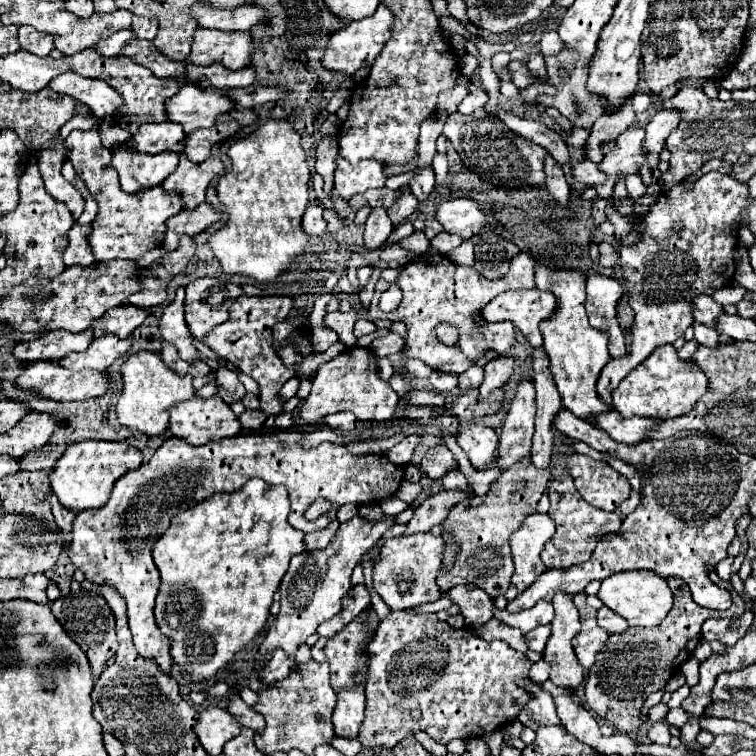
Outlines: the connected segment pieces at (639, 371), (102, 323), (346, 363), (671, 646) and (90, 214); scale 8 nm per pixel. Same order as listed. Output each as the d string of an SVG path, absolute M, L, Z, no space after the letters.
M668 344L662 348L656 348L642 364L638 364L628 378L624 378L618 388L612 392L614 396L614 410L620 412L622 418L642 416L642 418L676 418L688 414L694 404L700 400L700 396L706 392L708 380L698 370L698 366L690 360L680 360L676 350Z
M118 306L118 308L110 308L110 312L106 312L106 316L94 320L90 324L94 338L106 336L106 334L116 334L118 338L128 338L150 314L150 310L146 308L138 308L138 306Z
M356 346L348 348L346 352L342 352L340 356L322 364L316 370L316 376L312 380L312 392L298 408L298 418L300 418L298 422L306 426L310 422L320 422L328 414L350 410L358 420L388 424L396 412L396 406L398 406L398 394L390 388L388 382L380 380L374 354L366 348Z
M710 568L709 578L712 582L715 582L715 584L725 588L732 594L734 604L732 604L728 610L716 612L716 610L706 610L706 608L698 606L698 604L692 600L692 596L690 596L688 584L686 584L682 578L668 578L668 586L670 586L670 590L672 590L672 594L674 594L674 606L672 606L672 610L668 612L668 616L666 616L658 626L654 626L654 628L628 628L628 630L622 632L622 634L610 634L610 638L606 640L606 644L604 644L604 648L602 648L600 662L596 660L596 662L588 668L588 672L586 672L586 702L588 702L588 706L590 706L590 710L592 710L594 714L598 714L602 720L614 724L616 730L626 732L626 734L640 730L640 726L642 726L642 722L640 722L640 708L642 708L644 700L646 700L652 692L658 692L658 690L678 672L678 668L694 654L696 646L698 646L700 640L702 640L700 628L702 628L702 624L704 624L708 618L734 618L734 616L742 616L742 614L744 614L744 600L742 600L742 596L734 590L731 582L722 580L714 568Z
M78 186L78 192L80 192L82 198L86 200L86 208L84 208L82 216L78 218L78 224L90 224L90 222L94 220L94 216L96 216L96 202L92 200L90 192L86 190L86 186Z

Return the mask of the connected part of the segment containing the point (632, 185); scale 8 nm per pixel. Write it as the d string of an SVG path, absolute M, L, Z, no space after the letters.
M630 174L630 176L624 178L624 182L626 182L626 188L628 188L628 196L630 196L632 200L638 200L640 196L646 194L646 186L642 184L640 174Z

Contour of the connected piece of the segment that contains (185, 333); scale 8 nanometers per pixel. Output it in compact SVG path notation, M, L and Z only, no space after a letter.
M184 286L176 288L174 302L170 302L164 308L160 318L160 334L166 342L178 348L178 354L182 360L194 360L200 356L198 350L192 346L192 336L184 320Z

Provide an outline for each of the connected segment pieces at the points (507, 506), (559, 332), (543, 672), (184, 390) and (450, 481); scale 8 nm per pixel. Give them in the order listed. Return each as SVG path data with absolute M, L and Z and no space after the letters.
M514 464L500 474L484 498L474 496L450 510L450 516L442 522L442 532L446 532L448 538L458 540L460 554L454 572L440 572L436 578L442 592L448 592L458 584L474 584L490 594L490 598L504 596L514 572L508 538L526 516L536 512L536 504L552 478L552 468L554 464L548 464L546 470L538 470L534 464Z
M536 264L534 272L536 272L536 288L550 290L558 302L554 314L550 318L542 320L540 330L544 336L544 348L550 356L550 368L552 368L554 382L558 386L560 398L562 398L562 406L578 418L592 420L592 416L610 410L610 408L606 408L606 404L602 404L602 400L598 400L598 394L594 388L594 384L600 376L600 370L610 360L610 354L608 354L606 332L592 328L586 320L584 274L580 270L550 268L544 264Z
M538 660L536 664L532 664L532 668L528 672L528 678L536 684L542 684L544 680L548 680L548 674L550 674L550 664L546 660Z
M140 350L140 352L132 354L120 366L120 374L124 380L124 390L116 404L118 420L120 420L120 424L124 424L132 430L140 430L150 436L162 434L166 430L170 406L194 396L192 376L190 374L178 376L174 370L166 368L166 364L162 362L162 358L158 354L148 352L148 350Z
M454 468L450 474L446 474L446 476L442 478L442 484L444 484L444 486L450 486L452 490L466 490L466 488L468 488L468 482L466 482L464 474L462 474L458 468Z

